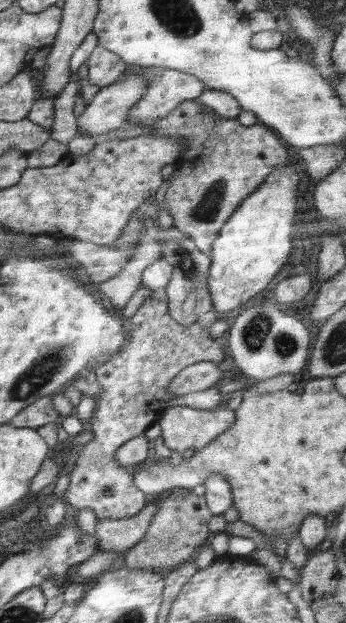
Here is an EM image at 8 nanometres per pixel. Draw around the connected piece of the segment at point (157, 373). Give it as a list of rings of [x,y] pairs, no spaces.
[[[162,295],[147,299],[128,319],[130,332],[123,349],[93,369],[103,392],[96,397],[92,417],[91,431],[95,436],[84,445],[83,456],[75,463],[70,484],[62,497],[69,516],[77,516],[80,509],[88,507],[93,510],[98,522],[102,519],[119,520],[135,516],[149,505],[147,493],[134,484],[132,472],[115,461],[115,453],[122,445],[145,434],[151,424],[171,409],[168,407],[169,400],[179,397],[166,391],[174,375],[200,361],[217,365],[225,359],[227,347],[217,344],[209,335],[209,328],[205,329],[205,325],[209,326],[218,319],[219,316],[210,314],[194,325],[181,325],[172,318],[168,299]]]

